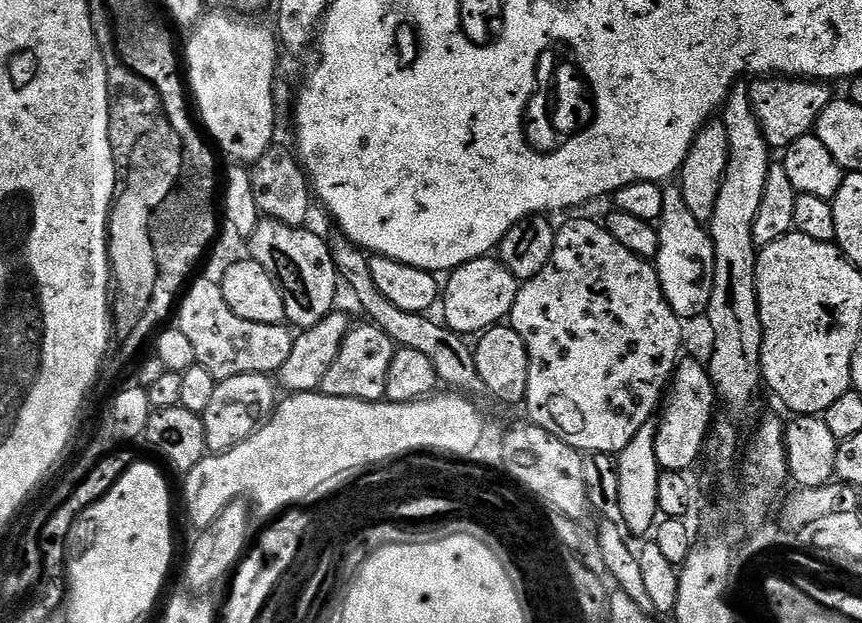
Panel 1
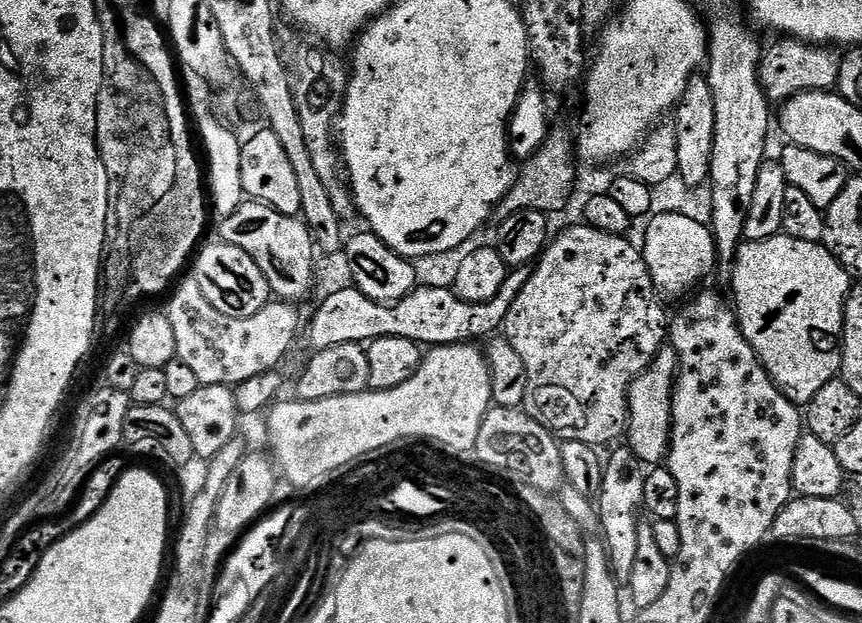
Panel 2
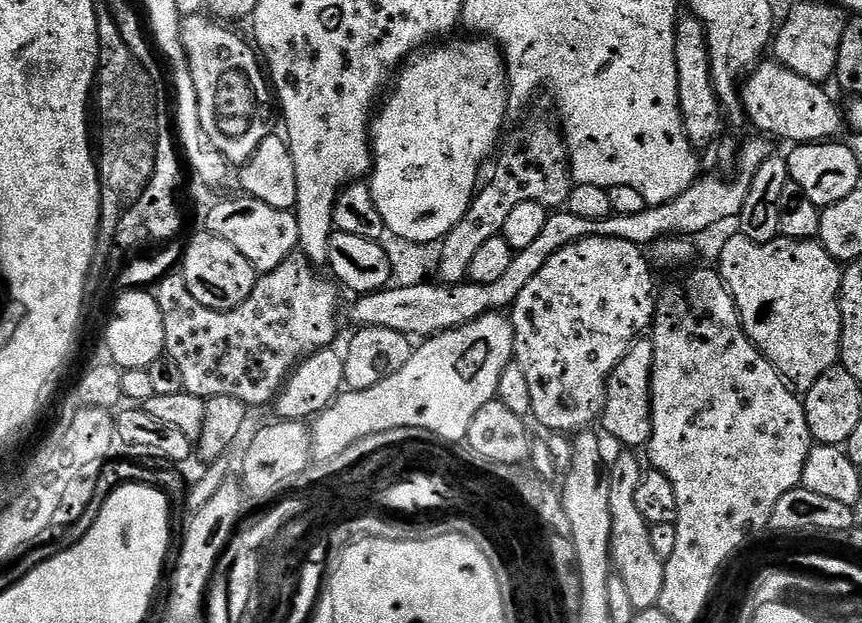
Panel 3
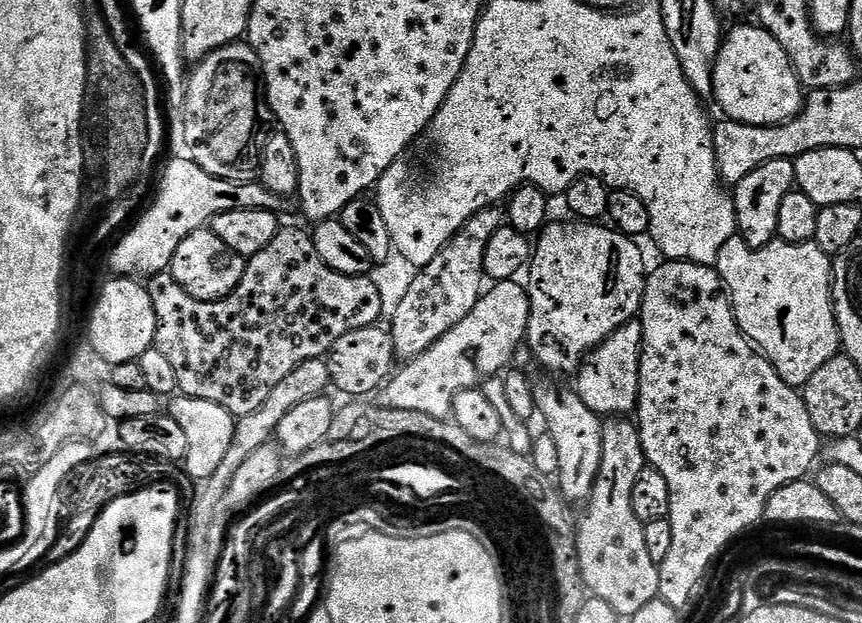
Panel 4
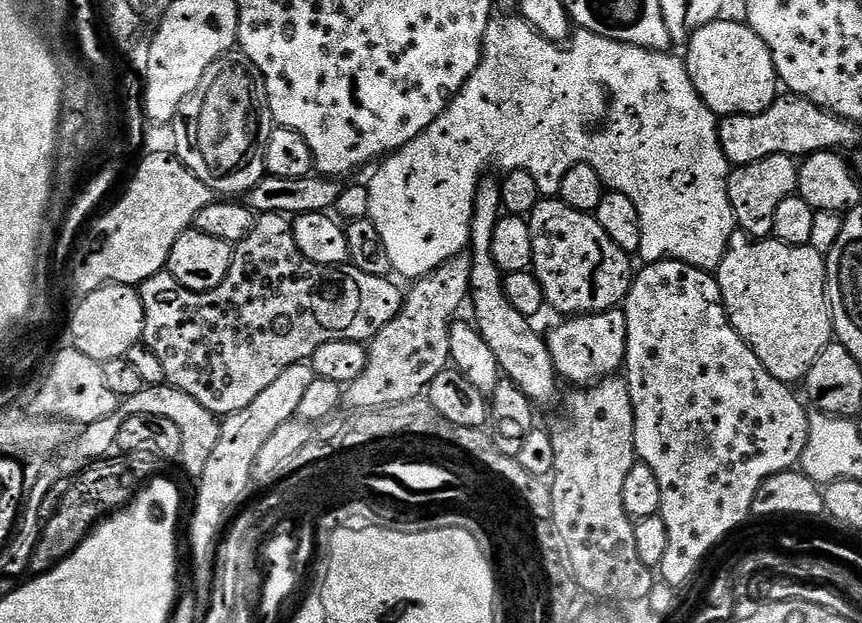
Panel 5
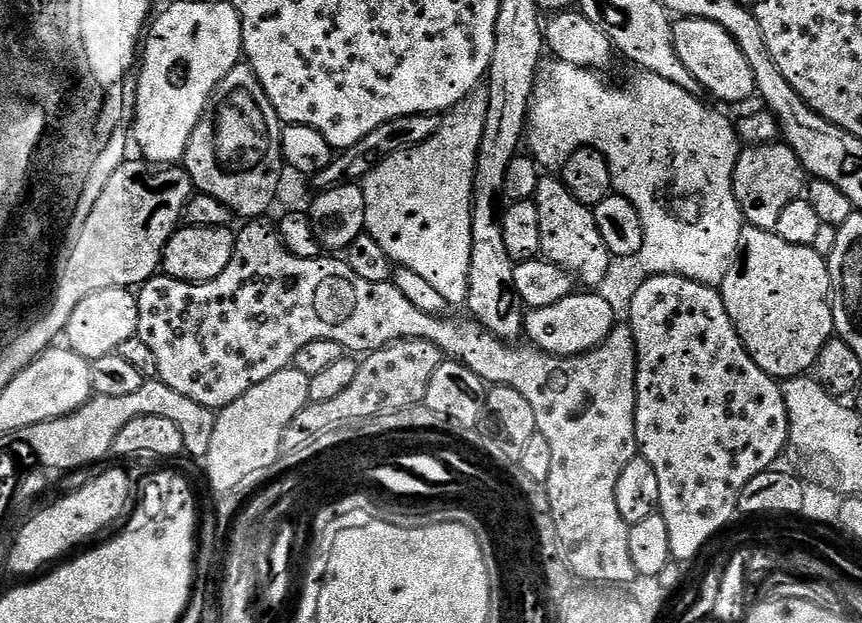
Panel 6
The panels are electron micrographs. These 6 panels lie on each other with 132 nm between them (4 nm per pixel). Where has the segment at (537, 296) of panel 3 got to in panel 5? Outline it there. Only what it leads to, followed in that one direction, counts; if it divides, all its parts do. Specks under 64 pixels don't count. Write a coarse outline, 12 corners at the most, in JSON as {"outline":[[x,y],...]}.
{"outline":[[542,198],[532,268],[564,318],[619,309],[629,253],[595,215]]}

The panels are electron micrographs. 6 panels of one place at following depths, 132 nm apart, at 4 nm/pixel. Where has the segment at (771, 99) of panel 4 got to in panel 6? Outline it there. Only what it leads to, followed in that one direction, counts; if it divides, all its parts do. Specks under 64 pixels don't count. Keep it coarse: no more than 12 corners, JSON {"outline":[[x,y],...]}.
{"outline":[[683,17],[682,66],[724,104],[756,96],[750,64],[722,26]]}

